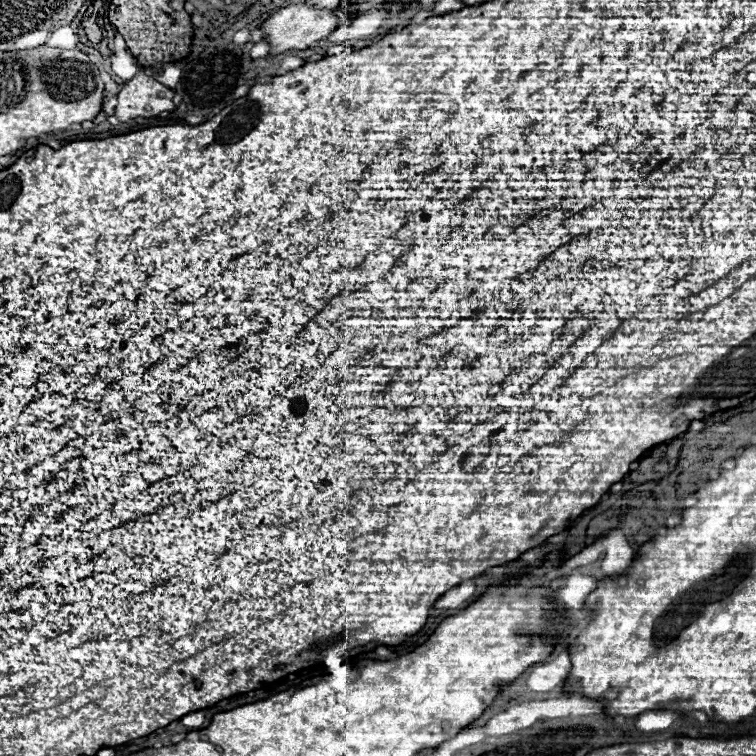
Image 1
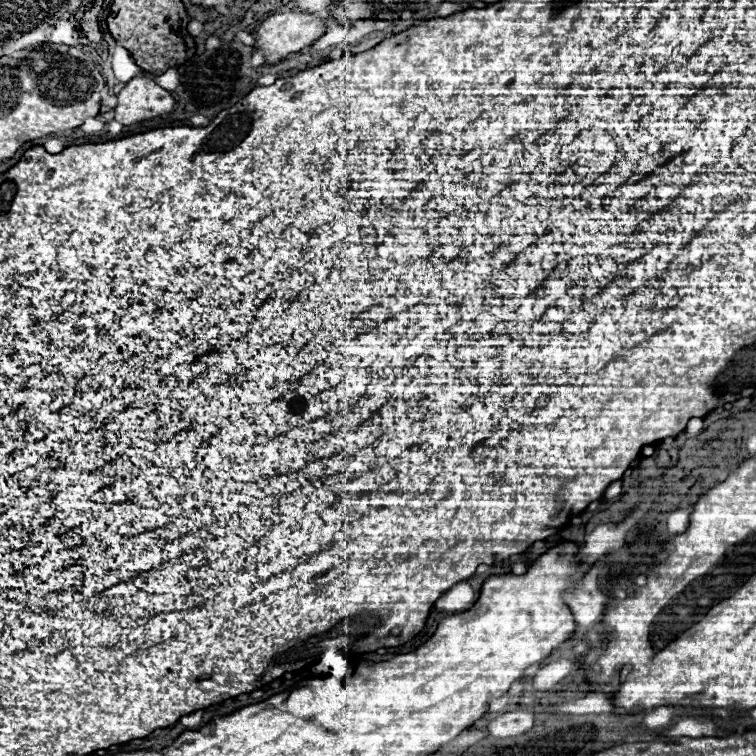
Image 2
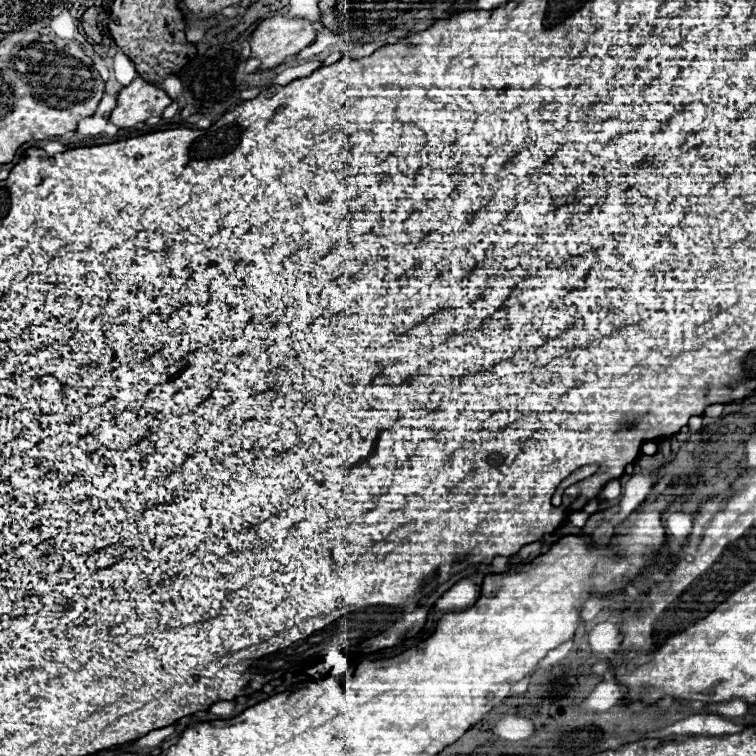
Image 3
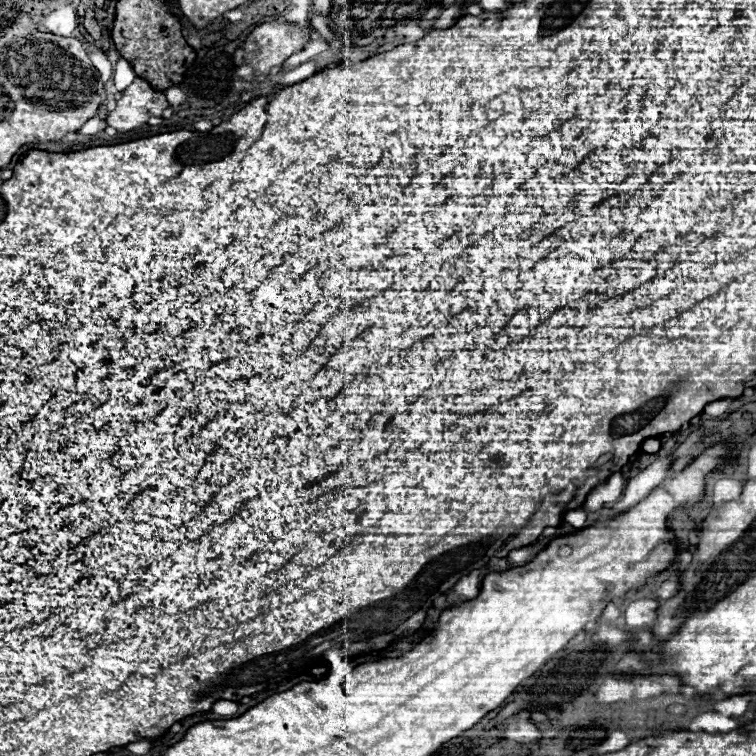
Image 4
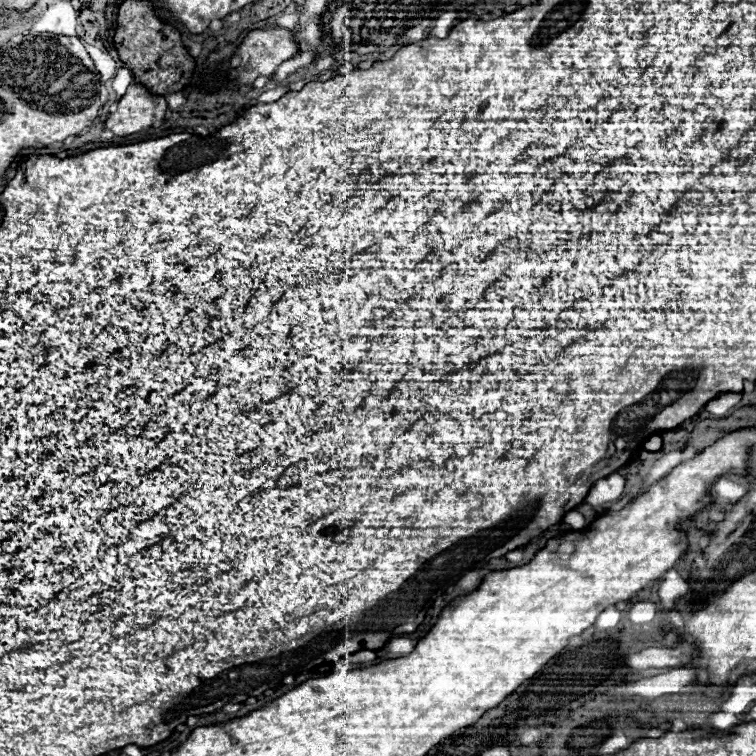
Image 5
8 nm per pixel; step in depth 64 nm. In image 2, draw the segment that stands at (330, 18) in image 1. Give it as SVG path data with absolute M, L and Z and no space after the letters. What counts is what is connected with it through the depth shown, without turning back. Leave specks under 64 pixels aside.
M282 12L268 16L256 30L254 48L262 52L268 66L278 64L292 52L300 52L316 42L326 30L326 20L318 14Z

